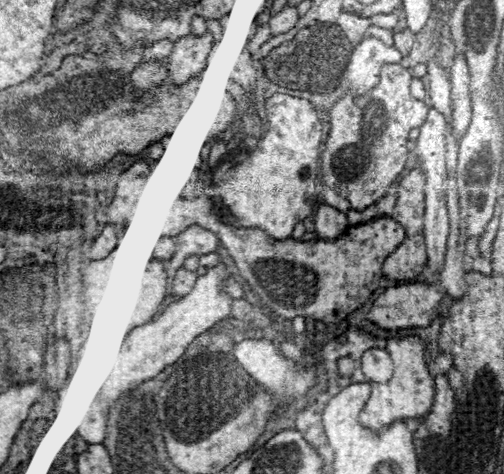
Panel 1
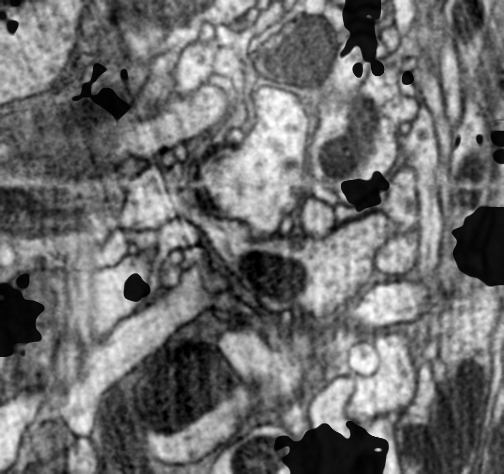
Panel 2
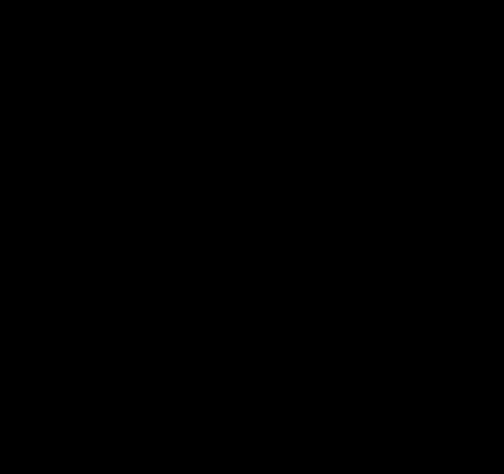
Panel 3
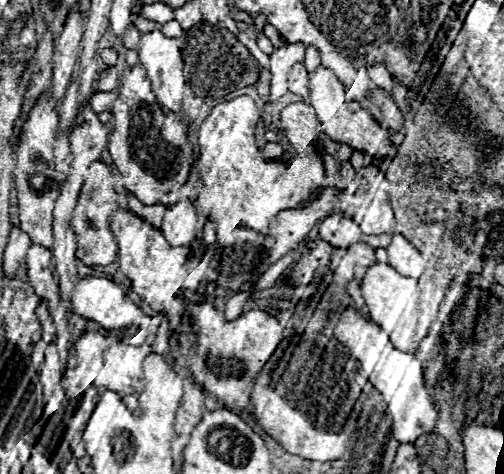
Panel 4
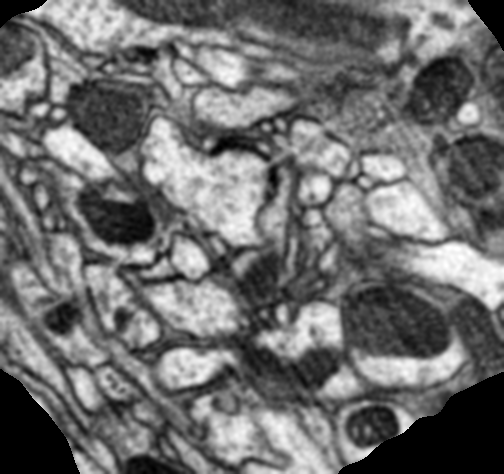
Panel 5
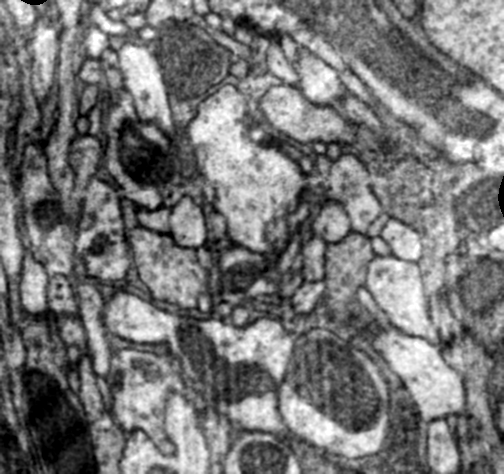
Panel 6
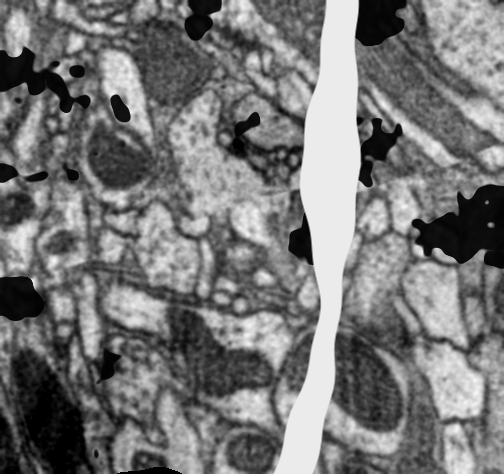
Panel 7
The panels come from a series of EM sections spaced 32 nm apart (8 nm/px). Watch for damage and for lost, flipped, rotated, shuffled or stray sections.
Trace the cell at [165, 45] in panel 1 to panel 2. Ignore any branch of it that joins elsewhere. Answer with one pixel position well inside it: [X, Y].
[163, 64]

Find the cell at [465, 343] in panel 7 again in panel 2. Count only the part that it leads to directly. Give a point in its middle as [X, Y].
[116, 290]

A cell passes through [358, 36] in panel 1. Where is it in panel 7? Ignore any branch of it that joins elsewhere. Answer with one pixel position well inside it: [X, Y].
[146, 9]

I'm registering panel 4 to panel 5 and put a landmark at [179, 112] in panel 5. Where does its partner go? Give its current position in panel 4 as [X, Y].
[268, 106]

